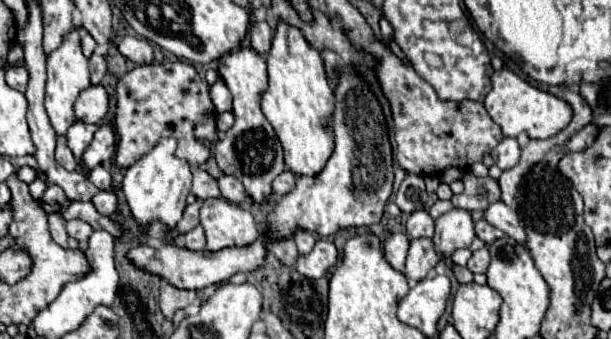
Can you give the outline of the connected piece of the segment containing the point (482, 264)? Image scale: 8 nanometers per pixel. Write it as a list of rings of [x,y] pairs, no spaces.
[[[486,244],[484,248],[480,248],[480,250],[476,250],[476,252],[472,252],[472,258],[468,260],[468,270],[470,272],[486,272],[488,270],[488,264],[490,264],[490,250],[488,250],[490,246]]]

